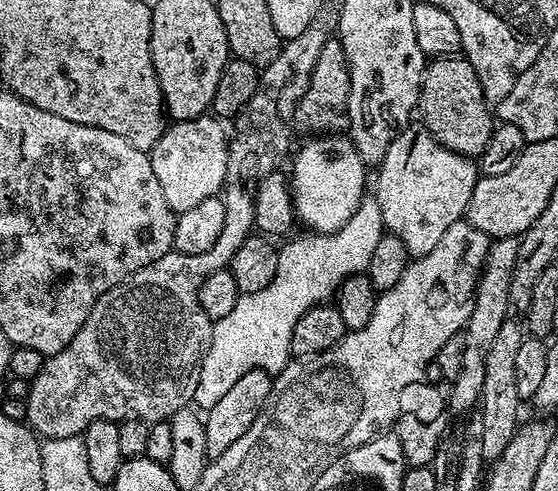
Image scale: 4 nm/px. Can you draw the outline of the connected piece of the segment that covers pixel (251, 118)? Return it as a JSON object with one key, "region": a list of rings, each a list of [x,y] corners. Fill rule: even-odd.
{"region":[[[320,17],[316,19],[315,24],[309,29],[305,29],[305,33],[301,33],[301,37],[293,37],[286,40],[283,48],[277,53],[277,57],[273,57],[273,61],[269,66],[262,68],[259,76],[259,84],[257,85],[257,93],[253,93],[253,97],[249,97],[249,105],[245,105],[240,109],[238,115],[233,120],[233,130],[229,135],[227,152],[229,153],[229,161],[225,169],[225,181],[223,182],[222,194],[225,199],[225,225],[221,228],[220,235],[217,236],[217,241],[213,245],[213,249],[209,249],[205,253],[193,253],[186,255],[177,250],[171,250],[168,255],[161,257],[157,261],[153,261],[149,265],[145,265],[141,269],[137,269],[137,273],[128,275],[122,279],[119,284],[113,289],[109,289],[97,301],[97,305],[93,305],[93,309],[89,313],[89,317],[85,321],[85,325],[81,325],[81,329],[77,329],[77,333],[73,337],[73,341],[69,341],[69,345],[65,345],[65,349],[61,349],[61,353],[49,355],[44,358],[43,368],[37,373],[35,379],[30,380],[30,391],[27,395],[27,417],[26,424],[35,432],[36,435],[43,439],[56,439],[57,437],[73,437],[74,435],[82,436],[83,430],[98,419],[113,419],[122,421],[125,419],[143,419],[148,425],[153,423],[161,423],[170,420],[172,415],[178,415],[184,410],[186,403],[190,404],[195,398],[195,390],[197,389],[197,381],[199,380],[199,367],[203,364],[203,354],[207,351],[207,346],[211,344],[211,329],[213,321],[205,313],[205,309],[201,309],[201,301],[199,300],[199,290],[205,281],[205,277],[209,277],[209,273],[214,271],[222,271],[230,268],[233,259],[233,253],[237,253],[237,249],[241,249],[241,245],[246,239],[252,238],[253,232],[256,230],[255,225],[255,188],[259,186],[260,179],[264,175],[280,170],[284,165],[283,158],[292,150],[291,147],[291,127],[295,123],[295,109],[299,106],[301,97],[305,93],[305,89],[309,89],[309,81],[313,73],[313,65],[317,65],[317,57],[321,57],[321,49],[325,49],[327,40],[332,38],[333,27],[325,21],[326,18]]]}

